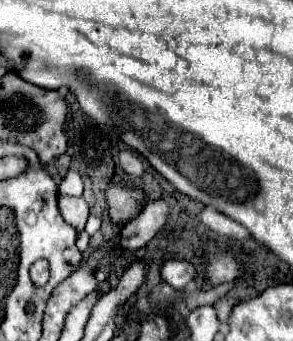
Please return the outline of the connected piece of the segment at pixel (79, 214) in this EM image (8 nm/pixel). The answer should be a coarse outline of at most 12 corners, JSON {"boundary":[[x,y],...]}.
{"boundary":[[58,196],[62,218],[84,230],[88,204],[84,198]]}

